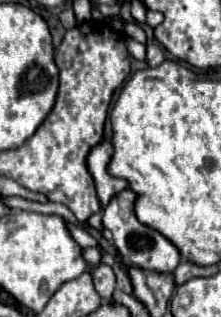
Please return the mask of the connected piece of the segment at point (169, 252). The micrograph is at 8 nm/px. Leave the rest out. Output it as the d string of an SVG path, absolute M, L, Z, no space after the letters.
M123 190L119 192L103 210L103 226L109 228L113 232L113 242L115 246L119 248L123 260L129 260L133 266L139 266L143 270L155 270L155 272L163 272L163 274L171 274L179 260L181 260L181 254L179 250L163 236L159 234L157 230L141 224L137 218L135 218L135 212L133 212L133 204L135 204L135 194L131 190Z

